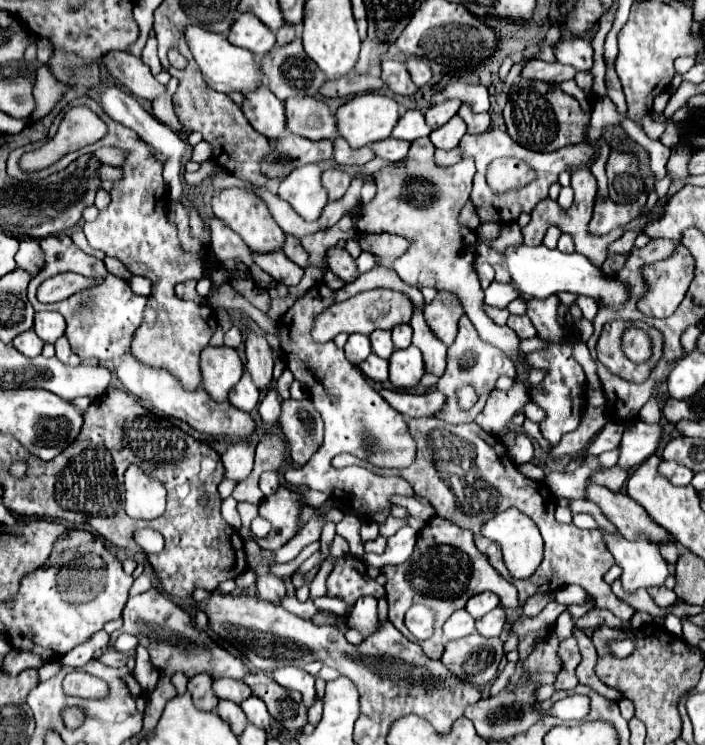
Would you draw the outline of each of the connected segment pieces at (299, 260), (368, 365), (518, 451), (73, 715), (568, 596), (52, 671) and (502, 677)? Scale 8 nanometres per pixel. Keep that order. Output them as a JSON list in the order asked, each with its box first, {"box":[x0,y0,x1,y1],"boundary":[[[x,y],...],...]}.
[{"box":[282,235,308,267],"boundary":[[[288,235],[286,237],[286,241],[284,241],[284,249],[282,249],[284,253],[286,253],[286,257],[290,259],[290,261],[294,261],[296,265],[300,265],[300,267],[306,267],[306,259],[308,259],[308,253],[304,251],[304,247],[292,237],[292,235]]]},{"box":[360,353,388,381],"boundary":[[[376,353],[368,355],[362,363],[360,363],[360,369],[364,371],[364,375],[372,381],[386,381],[388,379],[388,361],[378,357]]]},{"box":[510,435,534,465],"boundary":[[[518,435],[516,443],[514,443],[512,451],[510,451],[510,455],[512,455],[512,459],[514,459],[516,465],[528,463],[532,459],[532,455],[534,455],[534,447],[532,447],[530,437],[528,435]]]},{"box":[62,707,84,729],"boundary":[[[68,707],[68,709],[64,709],[62,717],[64,717],[64,725],[70,729],[75,729],[84,722],[82,709],[72,709],[72,707]]]},{"box":[555,585,588,604],"boundary":[[[568,585],[555,593],[555,600],[561,604],[583,604],[586,602],[588,593],[577,585]]]},{"box":[38,662,64,681],"boundary":[[[50,662],[44,665],[38,673],[40,673],[40,679],[46,681],[46,679],[52,679],[54,675],[58,675],[60,671],[64,668],[64,665],[58,662]]]},{"box":[490,662,516,697],"boundary":[[[508,662],[503,669],[503,671],[498,674],[495,682],[491,685],[490,688],[490,697],[496,696],[502,691],[507,684],[509,683],[510,678],[514,675],[516,669],[516,663]]]}]

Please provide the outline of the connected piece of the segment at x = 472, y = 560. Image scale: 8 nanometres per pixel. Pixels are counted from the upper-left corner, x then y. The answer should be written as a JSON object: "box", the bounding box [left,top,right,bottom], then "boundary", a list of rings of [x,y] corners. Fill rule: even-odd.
{"box":[380,517,520,659],"boundary":[[[432,517],[430,521],[426,521],[426,525],[418,531],[418,541],[416,541],[414,553],[408,561],[404,561],[402,565],[384,565],[380,569],[380,573],[384,573],[388,579],[386,593],[388,593],[388,605],[390,605],[390,611],[388,611],[390,623],[402,635],[406,635],[410,641],[420,643],[422,651],[432,659],[440,659],[442,651],[444,651],[444,633],[442,633],[444,621],[456,609],[462,609],[472,595],[482,593],[482,591],[492,591],[498,595],[504,609],[520,607],[516,587],[492,569],[488,559],[476,549],[472,533],[466,529],[460,529],[458,525],[454,525],[452,521],[448,521],[444,517]],[[414,603],[424,603],[426,607],[430,607],[436,613],[434,635],[426,641],[418,641],[404,627],[404,613]]]}

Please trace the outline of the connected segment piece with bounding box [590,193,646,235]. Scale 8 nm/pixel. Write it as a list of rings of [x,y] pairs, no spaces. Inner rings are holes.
[[[646,193],[640,195],[640,199],[632,205],[618,205],[610,199],[598,201],[594,207],[594,217],[590,221],[590,233],[604,235],[616,227],[624,227],[626,223],[630,223],[638,215],[638,209],[644,203],[646,203]]]

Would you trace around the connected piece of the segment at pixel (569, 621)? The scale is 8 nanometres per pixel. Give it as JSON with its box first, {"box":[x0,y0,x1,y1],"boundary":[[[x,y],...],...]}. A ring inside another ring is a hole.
{"box":[554,611,574,641],"boundary":[[[564,611],[564,613],[558,617],[554,631],[556,631],[556,635],[560,637],[560,641],[564,641],[564,639],[568,639],[568,637],[572,635],[572,629],[574,629],[574,619],[572,619],[572,615],[570,615],[568,611]]]}

